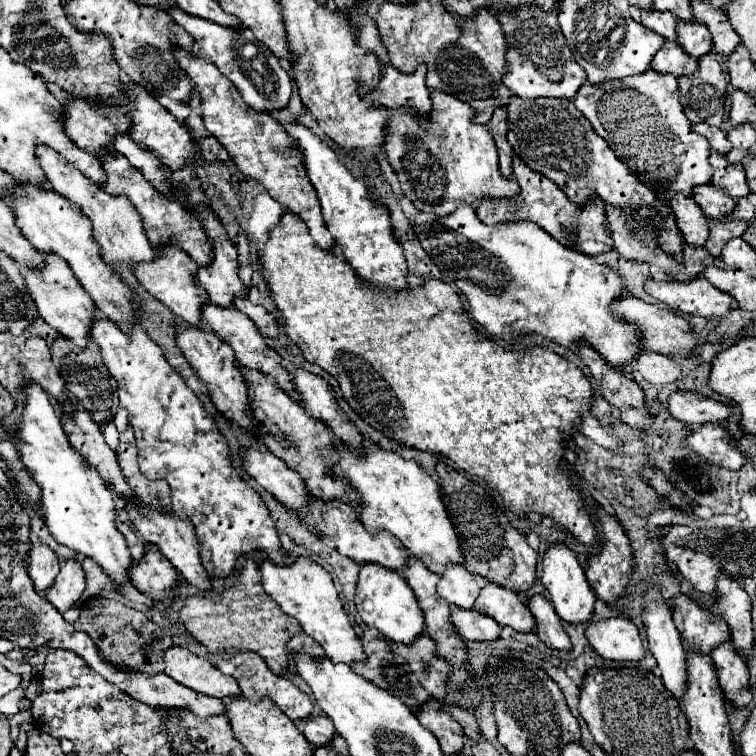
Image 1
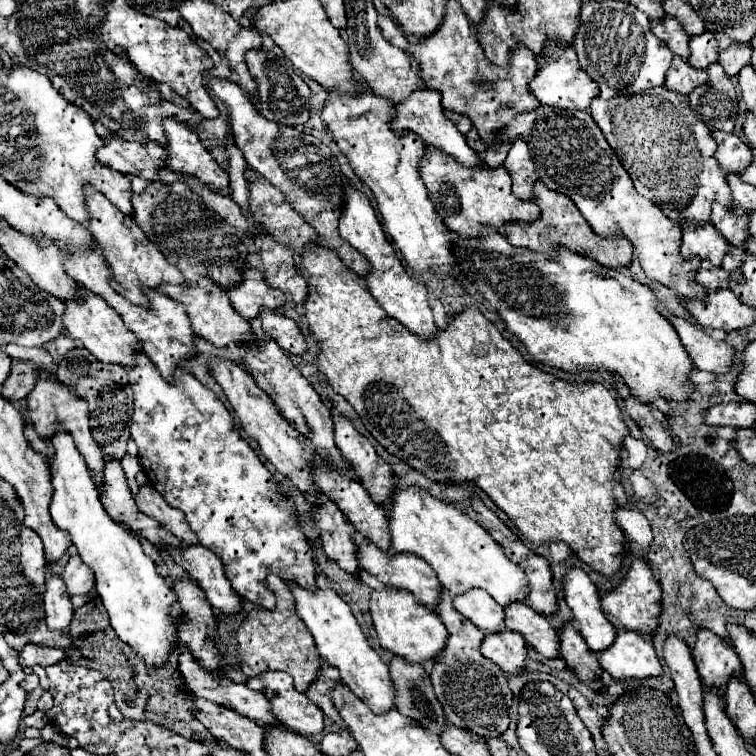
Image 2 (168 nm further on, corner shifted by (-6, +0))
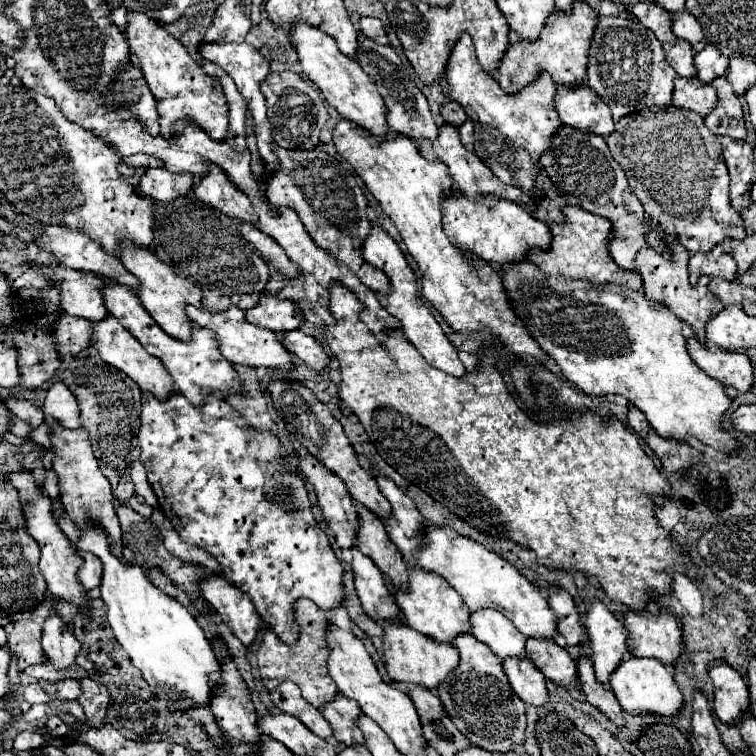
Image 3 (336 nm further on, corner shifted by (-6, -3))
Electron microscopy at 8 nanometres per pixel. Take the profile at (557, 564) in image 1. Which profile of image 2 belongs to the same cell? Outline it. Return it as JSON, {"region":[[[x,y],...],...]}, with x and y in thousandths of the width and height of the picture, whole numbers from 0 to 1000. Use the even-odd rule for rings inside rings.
{"region":[[[757,751],[743,765],[746,794],[765,823],[767,839],[783,862],[794,862],[810,852],[815,831],[794,810],[794,788],[778,759],[767,751]]]}

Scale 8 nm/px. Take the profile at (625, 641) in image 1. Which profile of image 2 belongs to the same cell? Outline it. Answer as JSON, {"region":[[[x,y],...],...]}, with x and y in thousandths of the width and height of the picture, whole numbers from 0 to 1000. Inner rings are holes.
{"region":[[[817,833],[812,849],[794,862],[794,881],[810,897],[873,894],[876,878],[857,847],[839,833]]]}

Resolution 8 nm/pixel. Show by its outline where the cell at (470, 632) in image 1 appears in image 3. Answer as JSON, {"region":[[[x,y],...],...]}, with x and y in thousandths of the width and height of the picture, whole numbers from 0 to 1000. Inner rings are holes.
{"region":[[[669,872],[667,888],[675,898],[680,917],[704,935],[725,933],[725,911],[722,896],[704,882],[701,872]]]}

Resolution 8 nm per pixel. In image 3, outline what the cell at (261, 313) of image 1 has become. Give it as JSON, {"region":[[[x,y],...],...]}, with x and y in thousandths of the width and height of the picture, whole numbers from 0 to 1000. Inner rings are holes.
{"region":[[[399,438],[373,440],[370,451],[376,454],[376,459],[381,459],[381,464],[386,464],[394,475],[399,475],[405,483],[410,483],[418,491],[431,488],[437,480],[437,472],[431,470],[429,459],[415,446],[407,446]]]}

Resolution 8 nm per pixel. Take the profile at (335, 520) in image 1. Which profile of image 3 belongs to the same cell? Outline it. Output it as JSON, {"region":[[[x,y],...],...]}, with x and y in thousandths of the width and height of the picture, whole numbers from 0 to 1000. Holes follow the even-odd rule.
{"region":[[[558,753],[542,755],[542,776],[537,784],[521,779],[521,790],[526,803],[532,806],[534,821],[540,829],[556,835],[558,840],[579,848],[579,851],[598,851],[606,840],[622,837],[622,808],[611,790],[593,774],[590,766],[582,766],[582,761],[571,761]]]}

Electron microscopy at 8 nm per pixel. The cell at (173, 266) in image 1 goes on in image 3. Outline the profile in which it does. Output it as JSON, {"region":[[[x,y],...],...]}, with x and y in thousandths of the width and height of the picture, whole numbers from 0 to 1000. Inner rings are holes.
{"region":[[[249,406],[249,419],[272,435],[280,435],[288,440],[288,451],[291,451],[291,464],[296,467],[296,472],[310,480],[310,483],[323,483],[323,485],[357,485],[357,488],[368,488],[368,491],[386,491],[392,485],[392,475],[389,470],[370,454],[368,443],[362,438],[354,435],[344,435],[333,427],[325,425],[323,411],[317,411],[315,406],[304,406],[302,411],[291,414],[291,417],[280,417],[275,411],[265,411],[259,406]]]}

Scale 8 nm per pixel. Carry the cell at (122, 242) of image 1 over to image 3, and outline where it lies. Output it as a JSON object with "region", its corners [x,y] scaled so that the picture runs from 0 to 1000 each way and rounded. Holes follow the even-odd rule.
{"region":[[[164,324],[159,329],[159,343],[164,348],[164,353],[183,366],[185,372],[185,382],[183,382],[183,393],[188,398],[188,403],[193,406],[193,411],[201,417],[201,422],[230,448],[235,451],[251,451],[254,448],[254,425],[246,417],[246,406],[257,403],[262,409],[267,406],[267,385],[262,377],[251,374],[243,366],[235,366],[230,361],[230,356],[225,351],[217,351],[204,335],[198,335],[196,329],[185,329],[185,327],[175,327],[175,324]]]}

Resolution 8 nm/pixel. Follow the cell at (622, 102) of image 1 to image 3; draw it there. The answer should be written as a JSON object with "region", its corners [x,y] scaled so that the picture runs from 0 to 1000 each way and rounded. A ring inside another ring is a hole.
{"region":[[[884,142],[878,147],[862,144],[849,147],[847,152],[828,152],[815,163],[815,173],[802,181],[810,208],[825,224],[831,245],[847,263],[857,287],[873,295],[876,306],[894,313],[913,335],[942,332],[958,316],[984,316],[984,300],[979,282],[966,271],[963,258],[963,224],[955,210],[955,194],[950,181],[931,165],[926,152],[915,147]]]}

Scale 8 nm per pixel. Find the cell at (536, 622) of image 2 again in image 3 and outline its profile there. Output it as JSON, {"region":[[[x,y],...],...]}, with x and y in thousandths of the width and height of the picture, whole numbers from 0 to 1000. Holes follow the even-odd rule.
{"region":[[[698,845],[698,866],[701,874],[738,909],[759,909],[762,898],[762,874],[751,866],[749,858],[735,853],[735,848],[709,848]]]}

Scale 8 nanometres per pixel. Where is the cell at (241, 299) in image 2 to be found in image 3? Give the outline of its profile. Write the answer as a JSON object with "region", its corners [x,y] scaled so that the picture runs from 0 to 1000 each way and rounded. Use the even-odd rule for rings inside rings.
{"region":[[[354,388],[349,390],[349,396],[344,396],[339,406],[325,411],[325,422],[362,440],[378,440],[386,435],[397,435],[402,427],[402,417],[394,401],[381,398],[381,396],[368,396]]]}

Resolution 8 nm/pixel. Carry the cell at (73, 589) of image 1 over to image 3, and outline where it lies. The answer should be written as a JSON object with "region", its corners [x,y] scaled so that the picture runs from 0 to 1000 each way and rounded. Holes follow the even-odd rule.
{"region":[[[108,731],[106,737],[111,739],[111,747],[108,747],[106,755],[103,755],[106,771],[108,771],[114,779],[130,776],[132,769],[135,769],[135,745],[132,745],[132,739],[130,739],[127,734],[122,734],[122,731]]]}

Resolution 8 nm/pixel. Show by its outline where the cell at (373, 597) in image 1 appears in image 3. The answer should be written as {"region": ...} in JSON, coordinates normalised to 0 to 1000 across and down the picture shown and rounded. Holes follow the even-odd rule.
{"region":[[[529,821],[508,824],[508,869],[516,901],[556,906],[561,911],[579,911],[585,903],[590,903],[593,893],[606,882],[608,872],[601,853],[571,851],[571,845],[556,840],[553,835],[542,832]]]}

